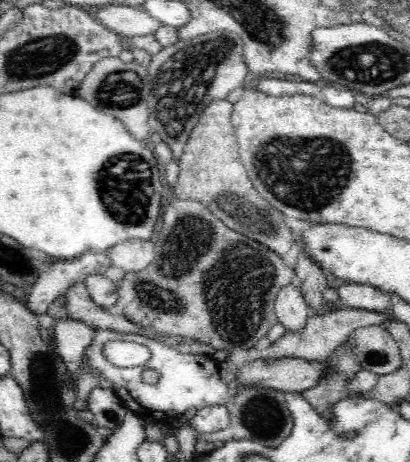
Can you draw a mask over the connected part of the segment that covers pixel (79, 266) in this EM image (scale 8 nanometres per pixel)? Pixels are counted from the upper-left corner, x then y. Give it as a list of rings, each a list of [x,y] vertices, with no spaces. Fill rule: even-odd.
[[[87,252],[73,260],[54,259],[44,267],[36,283],[28,289],[26,306],[35,315],[44,315],[48,307],[74,283],[86,279],[86,275],[104,275],[112,266],[107,252]]]

